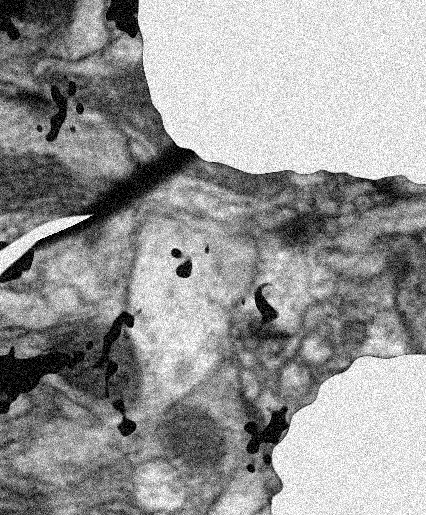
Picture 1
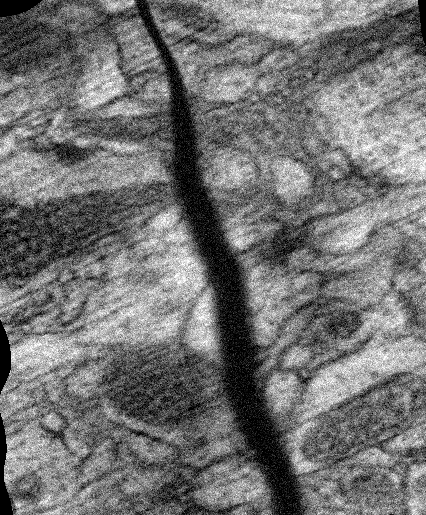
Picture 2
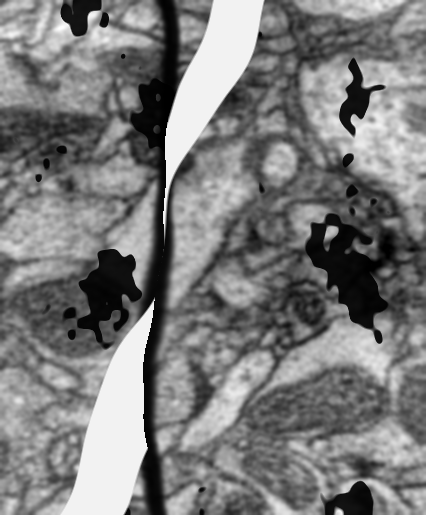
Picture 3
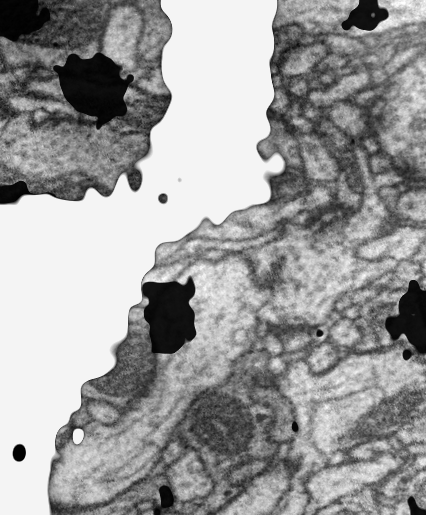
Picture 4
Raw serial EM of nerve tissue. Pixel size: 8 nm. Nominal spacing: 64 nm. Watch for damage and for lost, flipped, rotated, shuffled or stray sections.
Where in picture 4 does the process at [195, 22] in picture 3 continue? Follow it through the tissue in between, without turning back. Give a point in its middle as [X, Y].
[300, 61]

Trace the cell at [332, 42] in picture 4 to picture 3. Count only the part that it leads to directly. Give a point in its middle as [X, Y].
[281, 46]

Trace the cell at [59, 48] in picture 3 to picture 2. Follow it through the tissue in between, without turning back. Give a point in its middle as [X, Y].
[103, 81]

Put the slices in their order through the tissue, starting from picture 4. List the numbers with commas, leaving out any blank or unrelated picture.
4, 1, 2, 3

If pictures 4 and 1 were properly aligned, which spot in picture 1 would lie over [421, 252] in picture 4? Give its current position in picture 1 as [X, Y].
[395, 267]

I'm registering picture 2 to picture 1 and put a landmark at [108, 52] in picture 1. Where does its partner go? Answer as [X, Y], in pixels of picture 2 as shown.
[135, 97]

